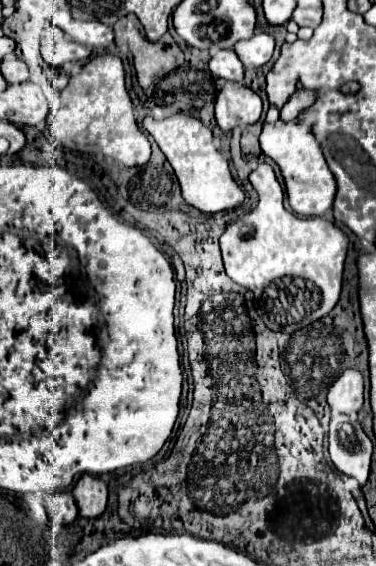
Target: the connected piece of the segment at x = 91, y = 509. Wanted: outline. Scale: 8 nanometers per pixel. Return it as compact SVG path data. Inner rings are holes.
M81 475L73 487L73 497L81 517L99 517L107 505L107 485L95 475Z

